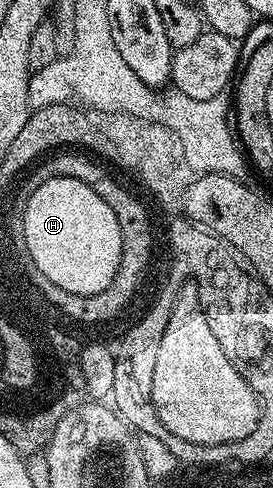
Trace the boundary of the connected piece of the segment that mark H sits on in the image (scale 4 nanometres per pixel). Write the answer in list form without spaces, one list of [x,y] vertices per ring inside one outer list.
[[[50,179],[35,191],[30,191],[24,213],[24,239],[33,254],[36,269],[68,293],[101,296],[109,287],[122,260],[122,234],[116,225],[116,213],[108,209],[93,188],[78,180]]]

